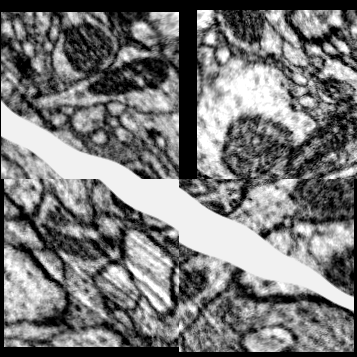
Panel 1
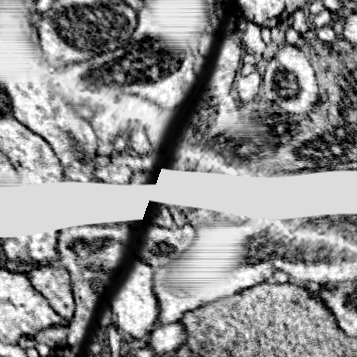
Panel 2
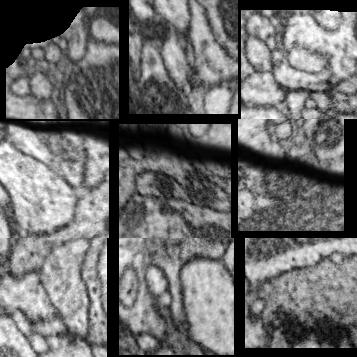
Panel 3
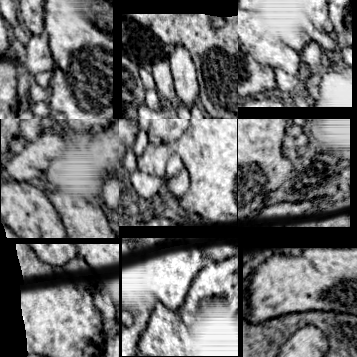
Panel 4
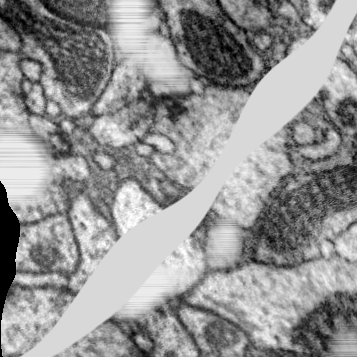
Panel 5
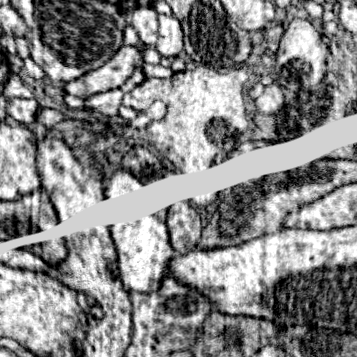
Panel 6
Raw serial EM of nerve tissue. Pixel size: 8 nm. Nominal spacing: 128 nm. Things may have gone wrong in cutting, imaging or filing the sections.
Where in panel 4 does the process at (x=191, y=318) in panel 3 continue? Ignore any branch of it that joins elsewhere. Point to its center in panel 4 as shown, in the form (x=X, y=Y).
(x=171, y=263)

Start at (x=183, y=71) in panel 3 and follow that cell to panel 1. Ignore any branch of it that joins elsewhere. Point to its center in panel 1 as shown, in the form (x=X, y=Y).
(x=141, y=33)

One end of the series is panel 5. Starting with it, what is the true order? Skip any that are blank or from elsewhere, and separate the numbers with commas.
5, 6, 4, 1, 2, 3

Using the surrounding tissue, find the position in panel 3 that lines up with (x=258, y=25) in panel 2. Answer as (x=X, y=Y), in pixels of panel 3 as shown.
(x=298, y=92)

